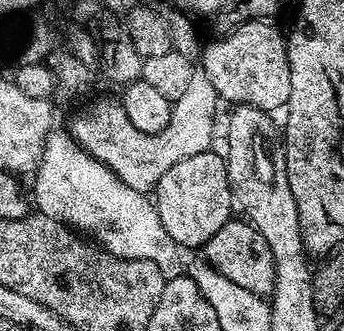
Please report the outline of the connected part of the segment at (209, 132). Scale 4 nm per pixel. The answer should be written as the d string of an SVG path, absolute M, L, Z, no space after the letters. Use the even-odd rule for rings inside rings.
M196 69L186 91L173 100L170 121L162 131L144 133L132 124L121 100L102 97L75 119L70 133L86 152L112 168L126 185L138 192L150 193L172 166L211 150L218 106L220 100L215 85L209 81L205 71Z

